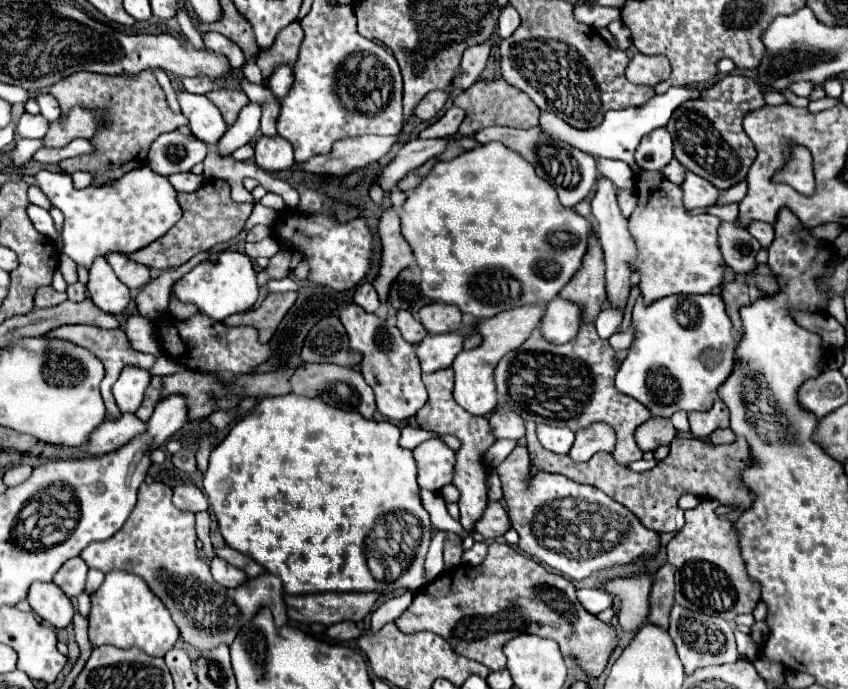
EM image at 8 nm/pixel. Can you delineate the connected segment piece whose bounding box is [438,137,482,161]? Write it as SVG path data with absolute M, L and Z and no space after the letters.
M458 137L458 139L452 139L452 143L448 145L448 151L444 155L440 155L438 159L440 161L450 161L450 159L454 159L454 157L458 157L458 155L470 151L470 149L480 147L480 145L482 143L478 143L474 137Z

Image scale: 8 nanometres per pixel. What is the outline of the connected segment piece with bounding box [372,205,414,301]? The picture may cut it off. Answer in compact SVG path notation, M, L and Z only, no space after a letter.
M390 205L384 209L380 223L378 223L378 237L382 243L382 259L380 259L380 271L374 279L374 289L380 295L380 301L388 297L390 283L398 277L398 273L414 263L412 249L404 235L400 233L400 217L396 209Z

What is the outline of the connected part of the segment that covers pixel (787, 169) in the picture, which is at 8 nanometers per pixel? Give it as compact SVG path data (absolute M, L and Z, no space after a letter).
M790 145L786 163L772 175L772 183L786 183L802 195L812 195L816 181L810 151L804 145Z

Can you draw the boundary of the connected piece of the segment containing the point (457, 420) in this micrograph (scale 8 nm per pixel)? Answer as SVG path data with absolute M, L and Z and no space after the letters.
M444 369L438 373L422 375L424 385L428 389L428 401L426 405L416 413L416 423L418 427L438 433L438 435L454 435L460 439L460 449L456 451L456 467L454 467L454 479L452 485L460 491L460 523L464 529L470 529L474 521L482 515L482 509L488 505L488 487L486 487L486 477L488 477L488 465L484 463L484 455L494 443L494 437L490 433L490 425L486 417L476 417L470 415L466 409L456 405L452 399L452 387L454 387L454 371Z

